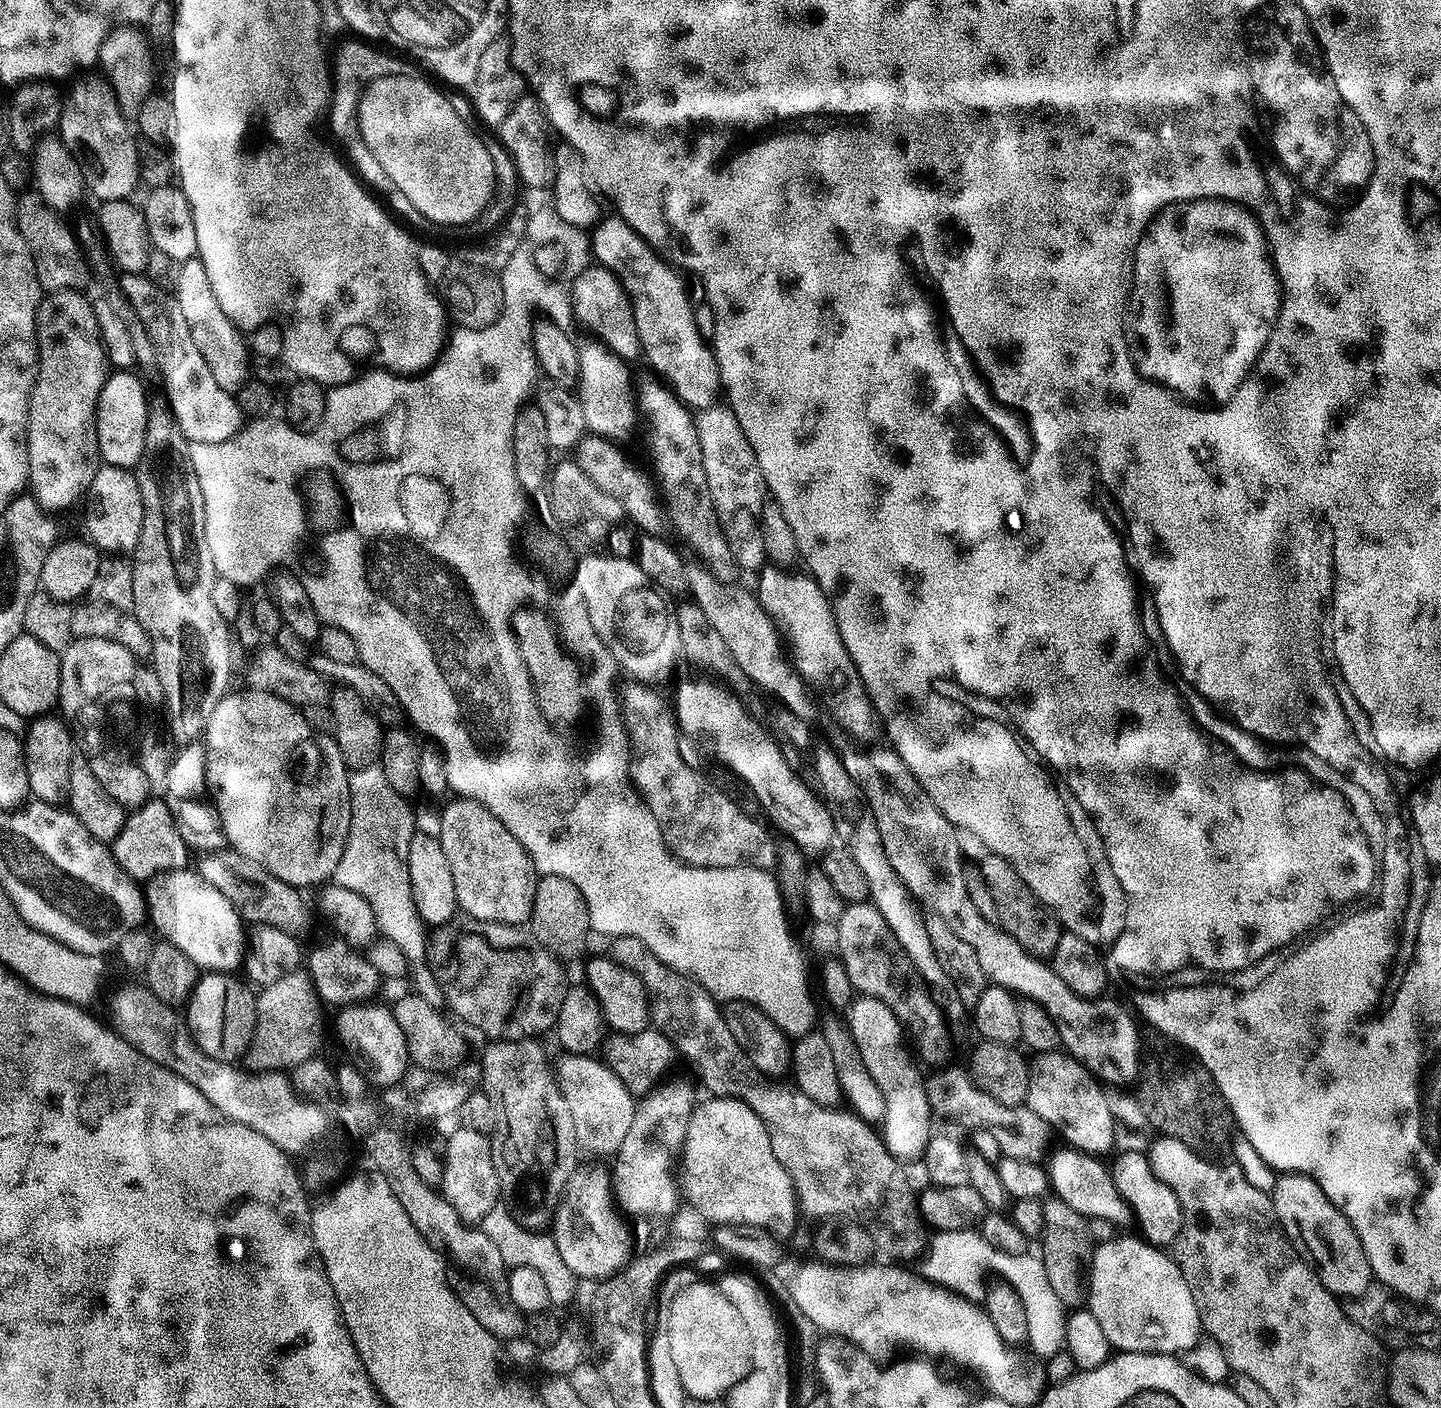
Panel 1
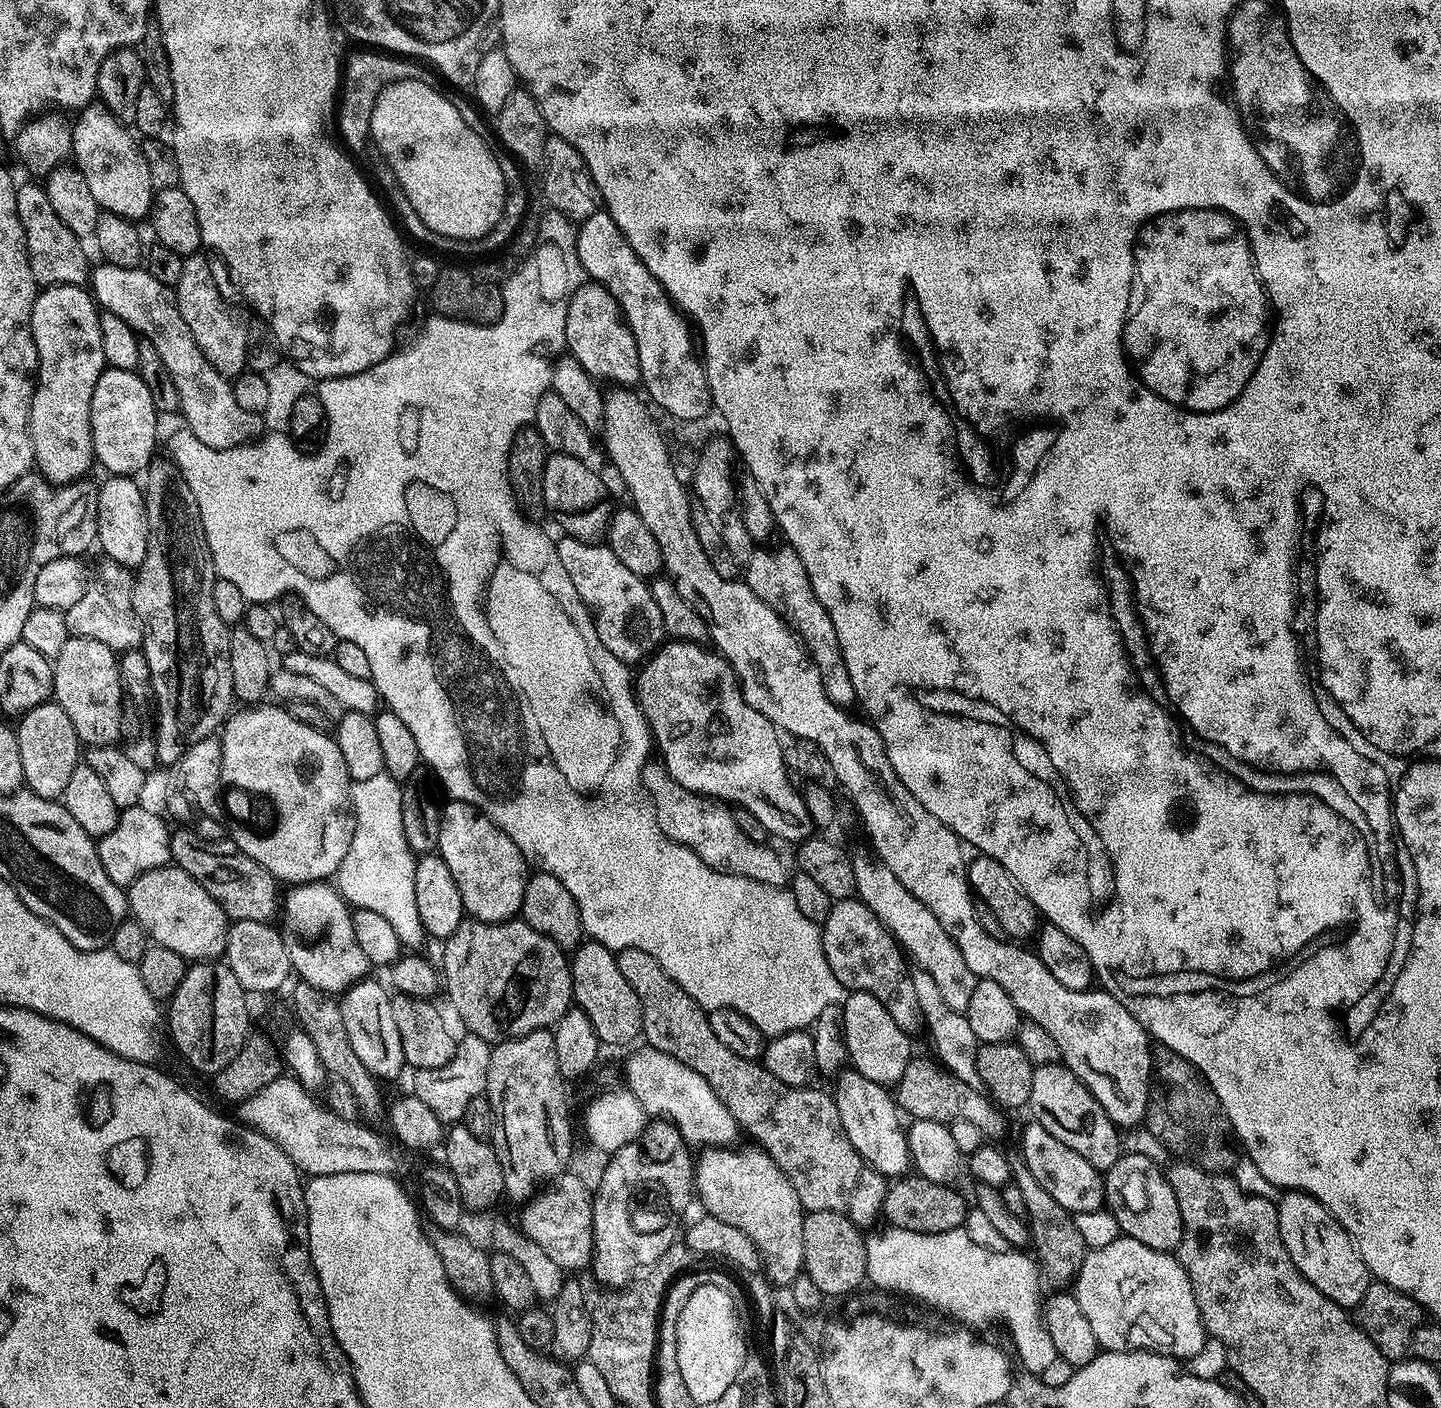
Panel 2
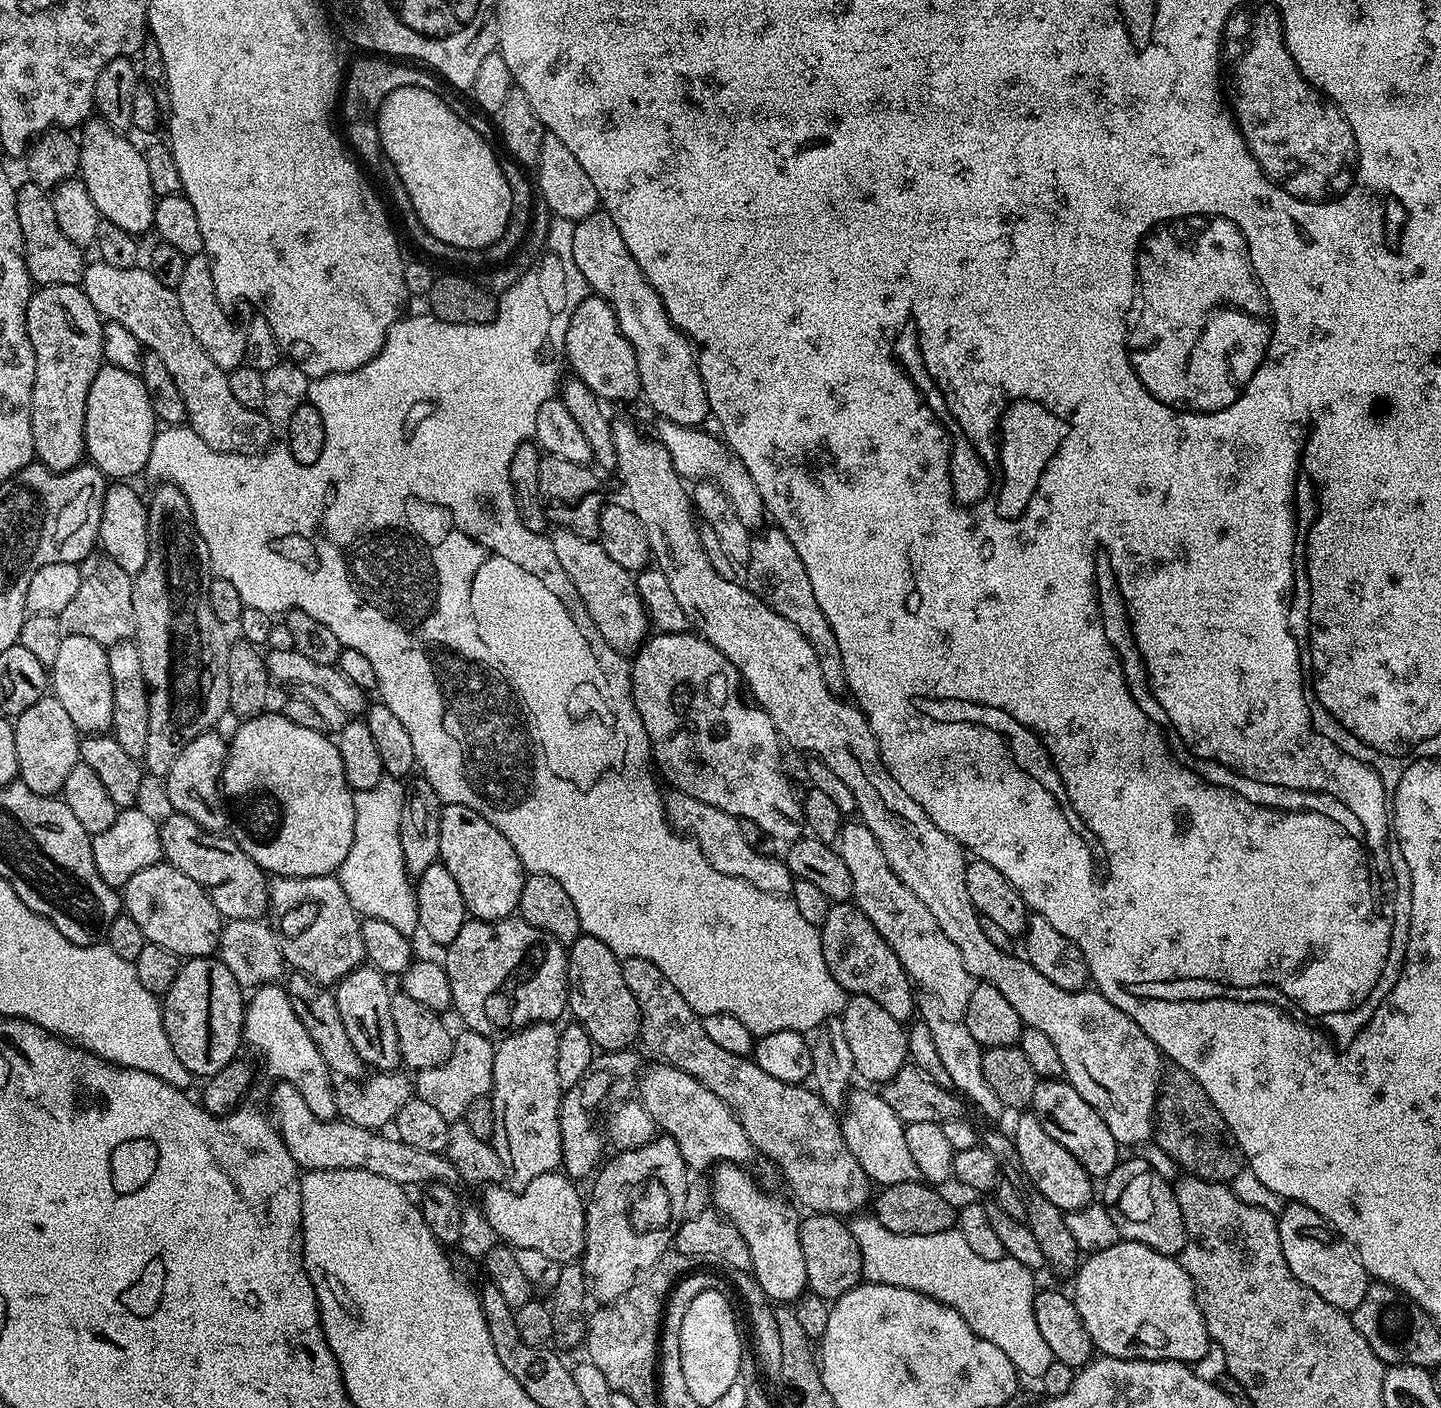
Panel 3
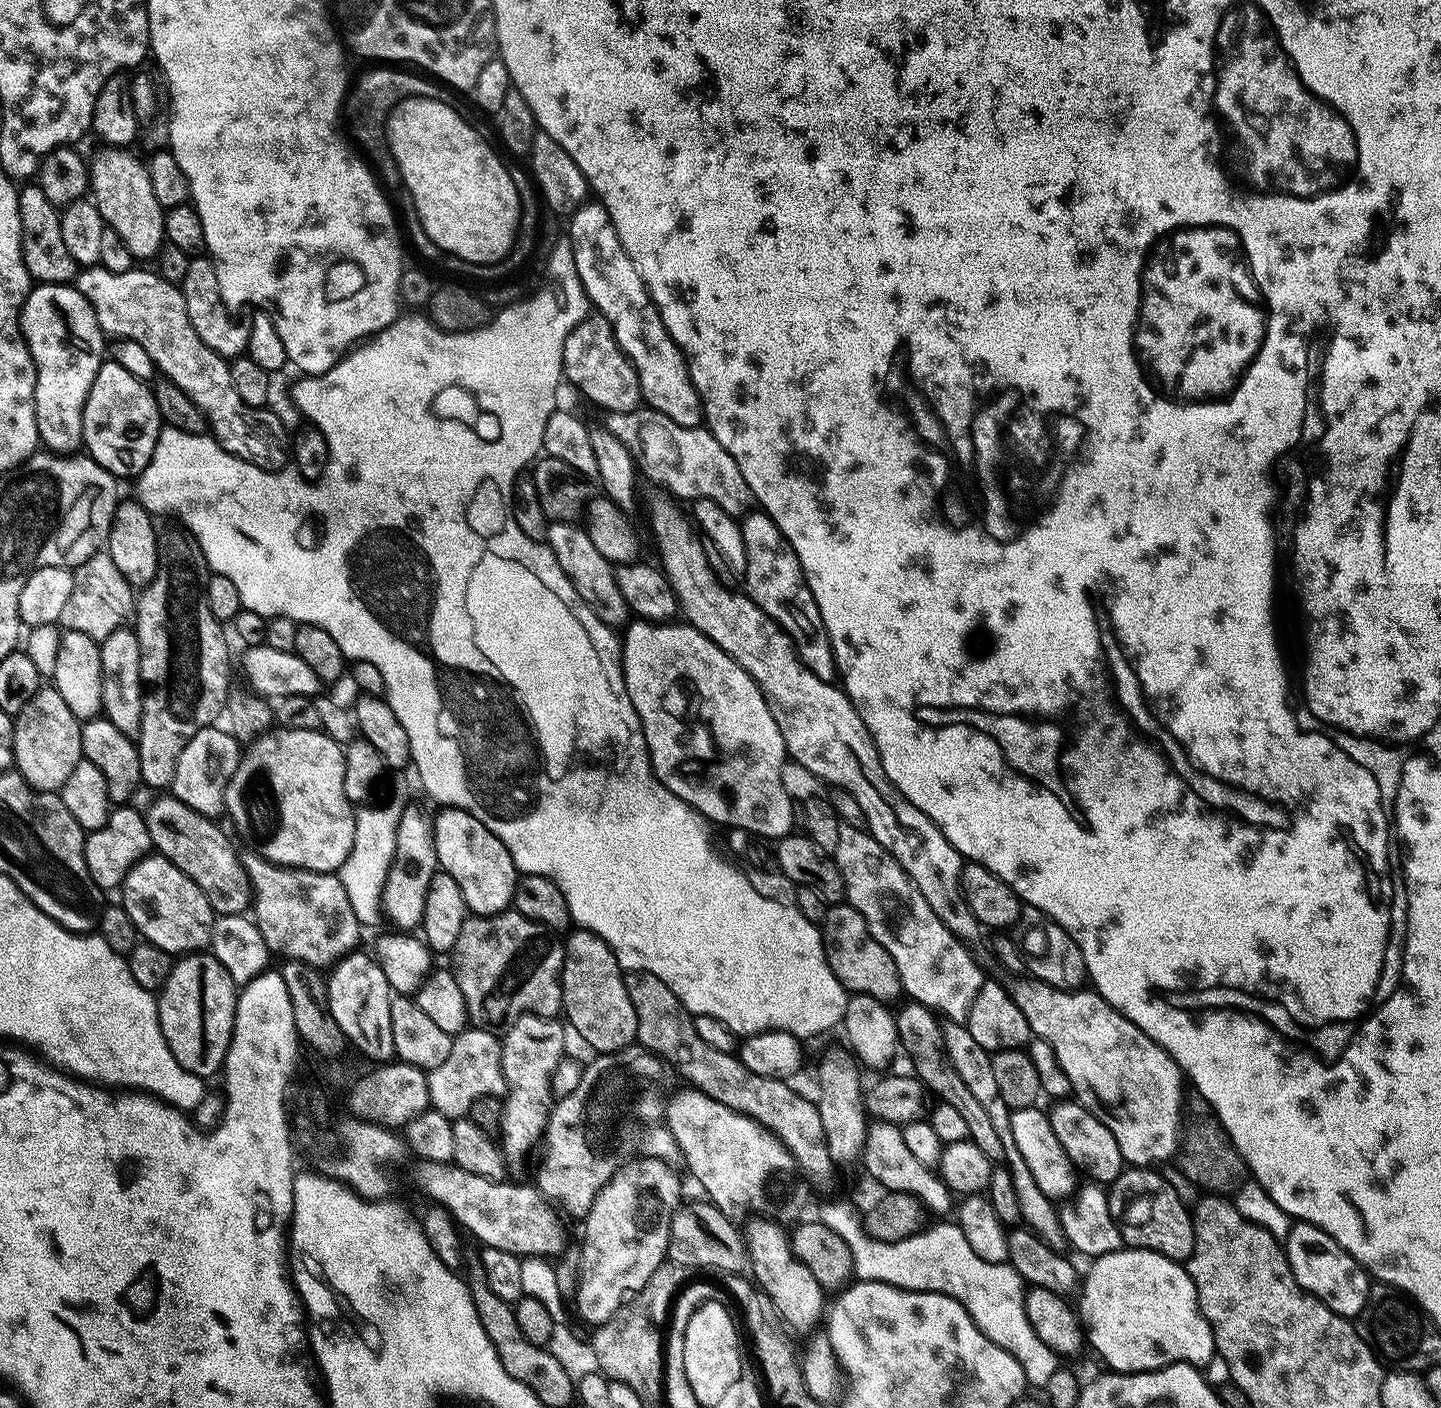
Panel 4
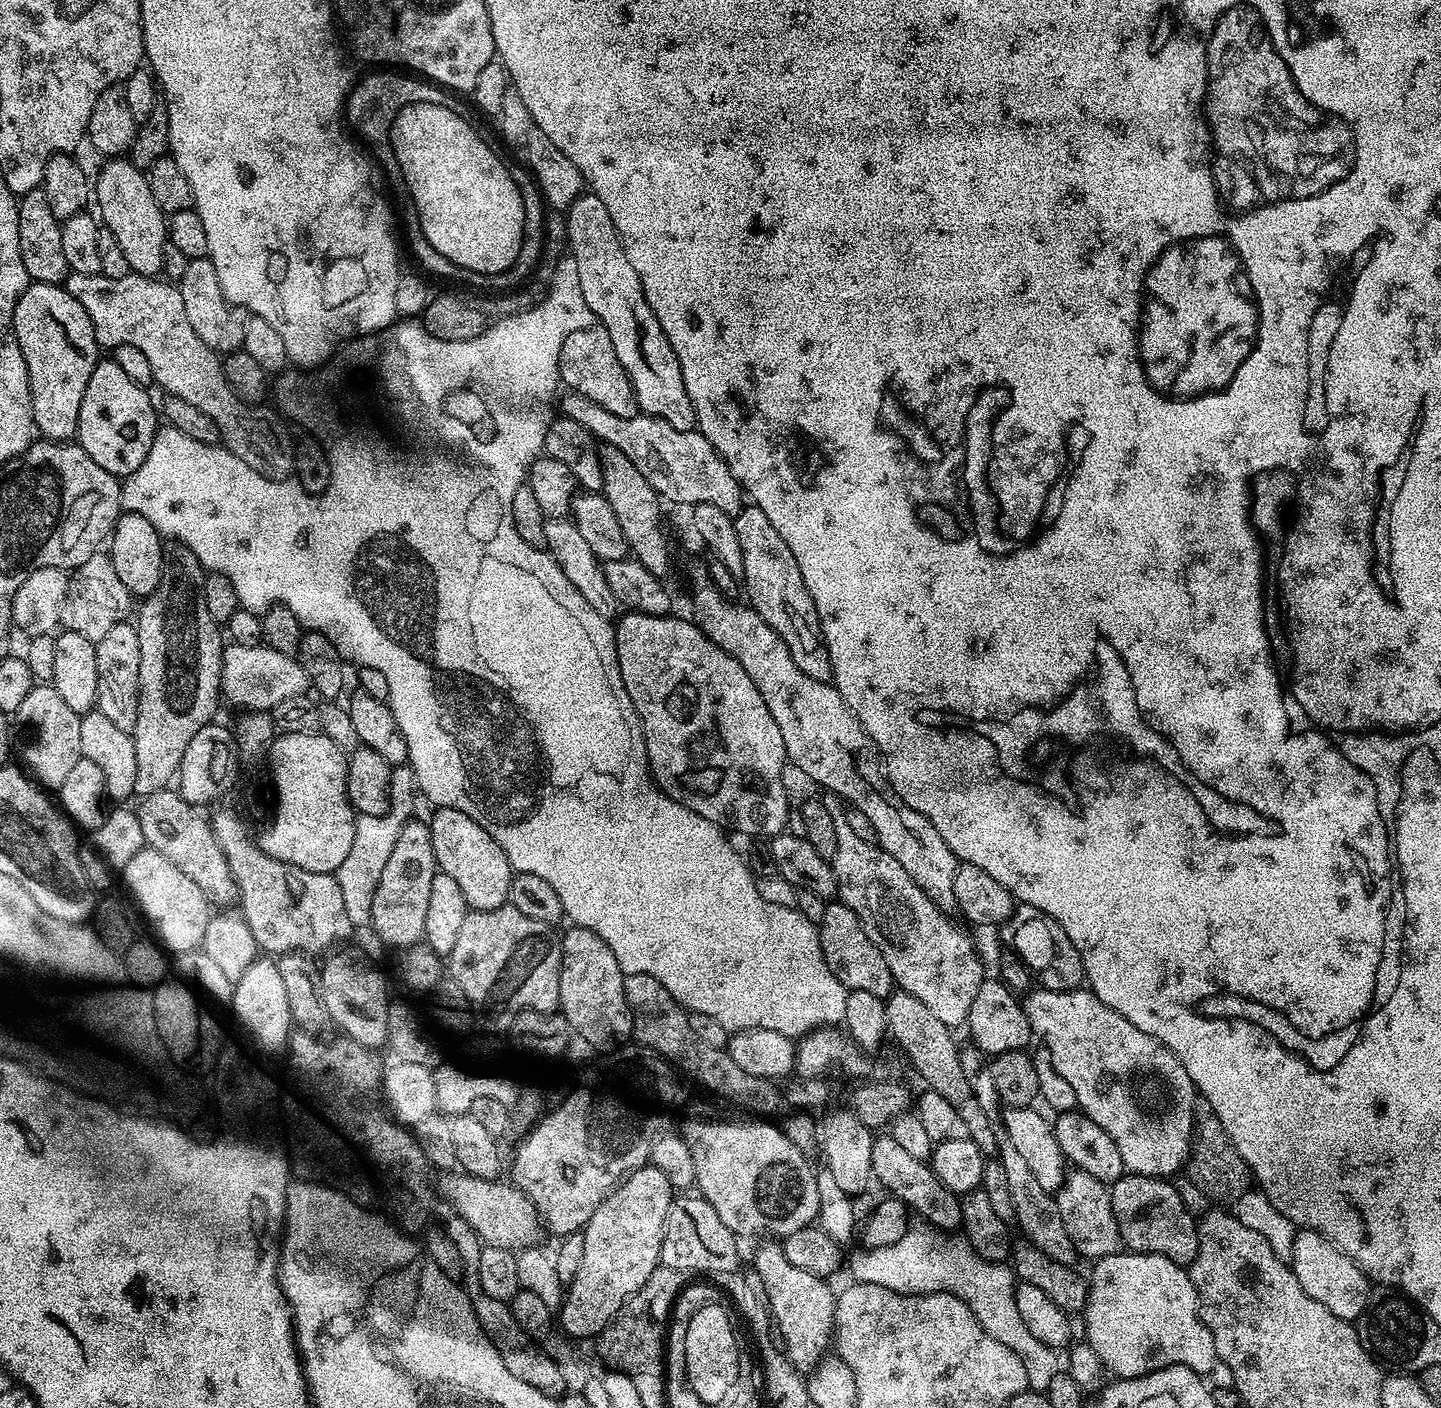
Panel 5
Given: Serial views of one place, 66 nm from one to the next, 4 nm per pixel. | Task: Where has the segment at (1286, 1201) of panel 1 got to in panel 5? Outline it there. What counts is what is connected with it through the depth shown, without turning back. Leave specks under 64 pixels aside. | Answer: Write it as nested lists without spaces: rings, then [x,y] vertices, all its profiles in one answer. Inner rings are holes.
[[[1309,1228],[1297,1231],[1290,1267],[1298,1278],[1298,1286],[1302,1286],[1302,1290],[1306,1290],[1314,1302],[1322,1302],[1322,1306],[1326,1306],[1330,1314],[1338,1314],[1338,1318],[1349,1322],[1359,1320],[1368,1304],[1370,1280],[1334,1241]]]

